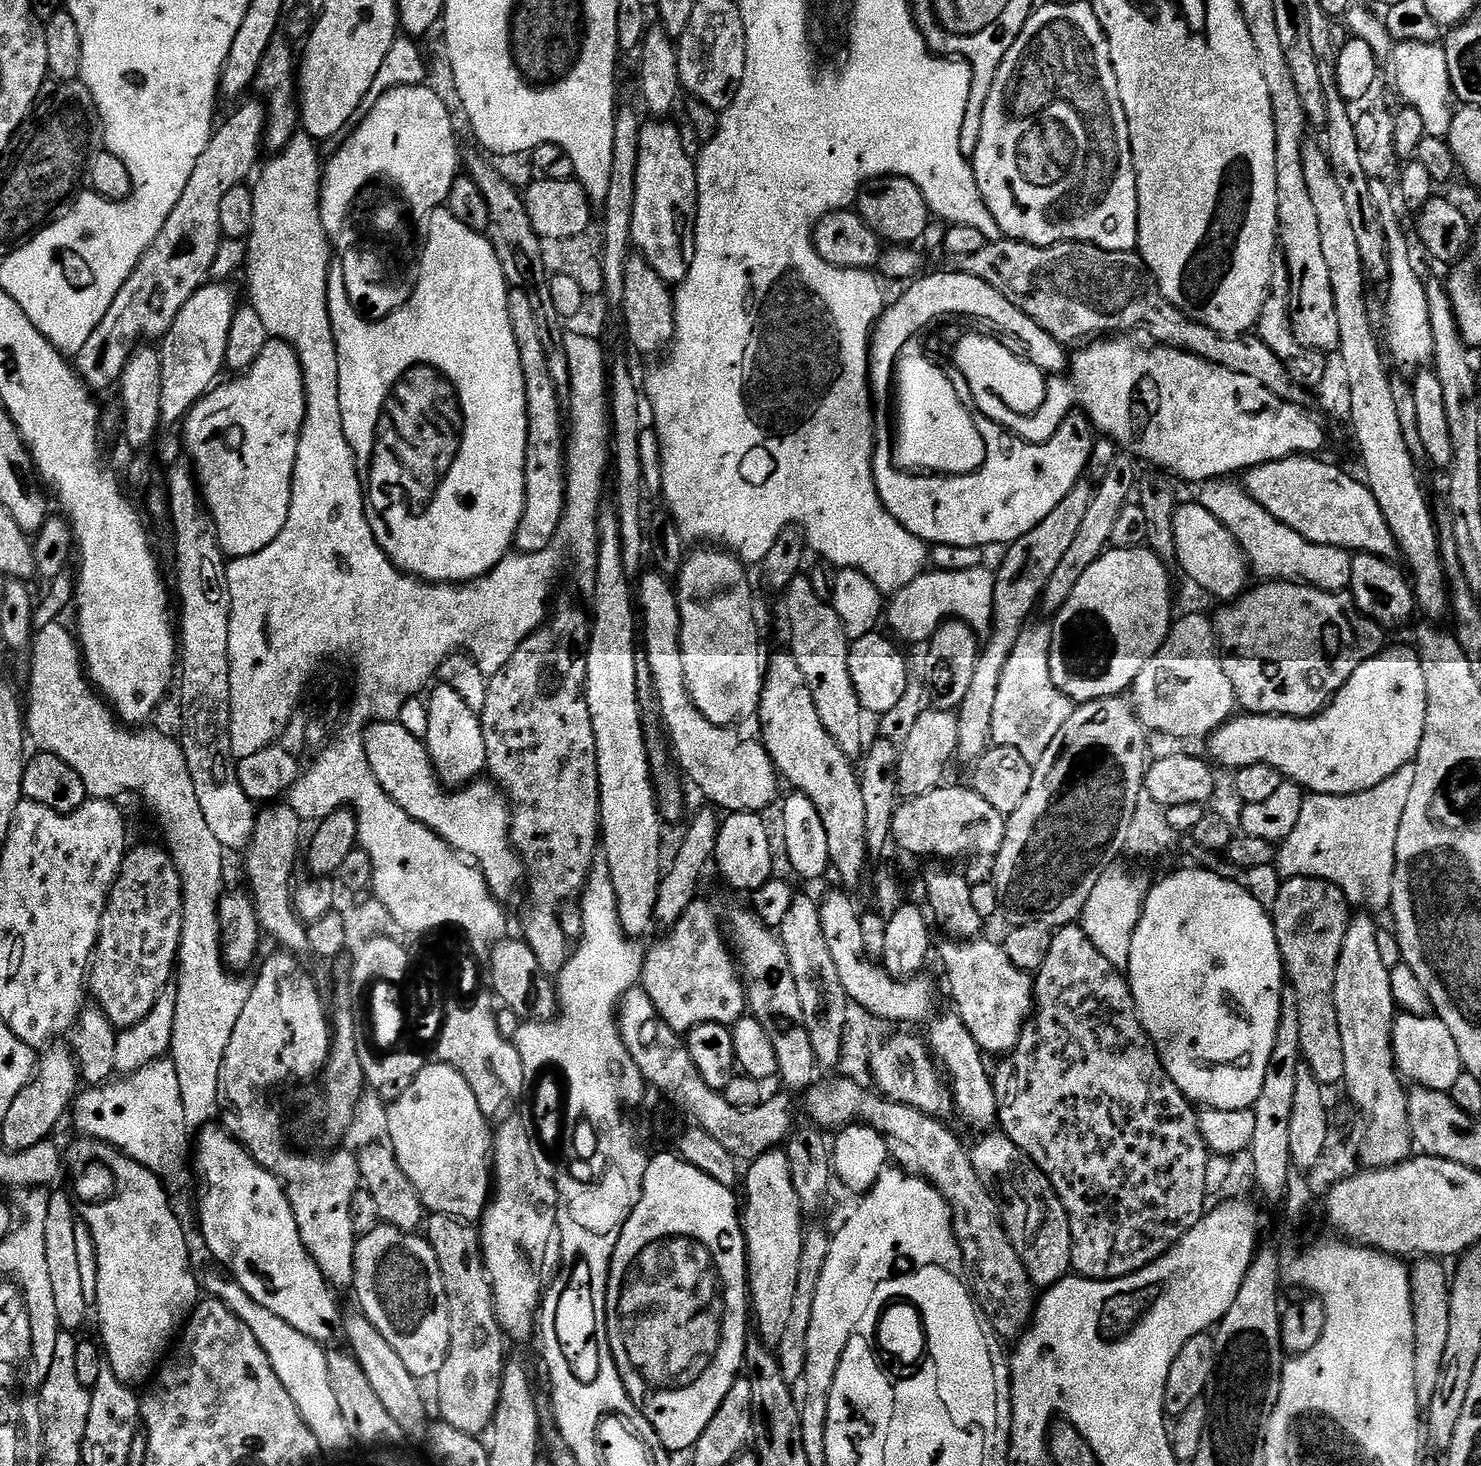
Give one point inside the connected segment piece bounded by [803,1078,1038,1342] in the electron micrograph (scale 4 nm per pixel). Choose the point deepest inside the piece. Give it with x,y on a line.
1001,1288

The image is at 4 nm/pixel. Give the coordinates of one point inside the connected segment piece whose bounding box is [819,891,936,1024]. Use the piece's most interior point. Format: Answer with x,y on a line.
867,983

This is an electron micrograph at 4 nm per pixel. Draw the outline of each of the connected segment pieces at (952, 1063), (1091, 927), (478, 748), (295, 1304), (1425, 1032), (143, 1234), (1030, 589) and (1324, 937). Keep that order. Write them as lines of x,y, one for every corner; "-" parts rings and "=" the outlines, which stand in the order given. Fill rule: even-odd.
949,1010
945,1016
938,1016
927,1025
929,1028
926,1043
933,1060
942,1069
950,1085
950,1095
955,1111
960,1111
961,1118
972,1128
995,1129
998,1124
996,1091
993,1090
990,1068
984,1065
985,1053
980,1051
970,1030
966,1030
966,1026
960,1021
955,1011
=
1116,868
1101,872
1094,890
1090,890
1090,898
1086,898
1084,912
1079,918
1079,923
1084,933
1094,942
1094,946
1118,969
1128,967
1130,942
1136,929
1136,923
1140,921
1140,911
1144,909
1146,884
1143,884
1136,876
=
437,683
431,689
432,697
428,700
428,736
426,743
436,777
448,790
459,790
472,783
485,771
486,738
482,734
480,717
466,702
462,702
450,686
=
223,1127
201,1128
197,1136
200,1137
194,1140
196,1208
200,1211
200,1232
204,1235
209,1254
232,1271
229,1272
231,1279
240,1284
242,1290
246,1290
246,1294
258,1302
258,1306
294,1326
298,1334
306,1334
306,1338
321,1346
331,1345
331,1340
342,1332
342,1311
336,1305
335,1294
328,1289
328,1280
320,1269
323,1267
313,1260
302,1242
302,1234
298,1234
298,1222
284,1185
271,1176
=
1397,1015
1392,1026
1392,1057
1396,1060
1396,1067
1413,1085
1429,1088
1432,1092
1451,1093
1454,1082
1462,1075
1462,1065
1458,1054
1458,1042
1454,1042
1454,1034
1435,1015
1410,1016
=
76,1138
68,1152
68,1160
66,1156
66,1164
72,1167
74,1207
83,1227
84,1224
88,1227
92,1244
96,1247
94,1316
100,1319
100,1336
104,1339
104,1352
108,1355
107,1367
114,1370
123,1384
147,1385
169,1351
168,1339
172,1335
173,1339
183,1329
202,1296
201,1285
200,1288
196,1285
196,1276
192,1273
184,1228
168,1201
169,1189
164,1181
142,1166
139,1160
131,1160
124,1152
100,1140
=
1077,483
1070,490
1070,494
1066,494
1066,498
1062,498
1062,502
1058,502
1058,506
1054,506
1054,510
1050,510
1050,514
1046,514
1046,518
1042,518
1038,526
1034,526
1034,530
1022,534
1022,538
1013,540
1007,545
1005,552
1008,553
1000,564
1000,572
995,573
996,585
990,631
987,633
988,641
985,644
983,641
979,649
974,666
974,682
970,682
970,690
966,690
966,698
962,698
959,709
955,713
954,743
956,756
959,759
975,762
989,747
992,740
994,698
998,694
998,682
1002,670
1021,632
1025,631
1029,623
1028,615
1031,614
1032,607
1035,604
1037,607
1054,570
1058,570
1058,562
1062,562
1062,554
1070,550
1074,537
1078,534
1078,526
1082,526
1082,518
1086,518
1086,510
1090,506
1093,495
1093,485
=
1293,876
1285,879
1283,883
1284,885
1274,892
1274,903
1270,909
1270,915
1276,931
1276,941
1280,947
1280,957
1284,960
1287,983
1297,995
1298,1022
1300,1023
1299,1055
1308,1071
1321,1086
1339,1085
1344,1078
1344,1055
1338,1014
1334,1006
1334,982
1342,942
1346,938
1348,929
1350,905
1344,896
1344,891
1338,886
1327,884
1325,880
1315,880
1313,876

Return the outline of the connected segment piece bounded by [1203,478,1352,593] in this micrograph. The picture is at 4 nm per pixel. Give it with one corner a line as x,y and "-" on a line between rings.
1228,478
1209,480
1203,485
1208,492
1206,510
1230,530
1230,534
1243,552
1251,571
1268,582
1303,582
1323,592
1343,593
1350,585
1352,556
1343,548
1331,548
1325,544
1315,544
1302,534
1290,530
1274,514
1270,514
1261,504
1254,502
1239,483
1231,484

